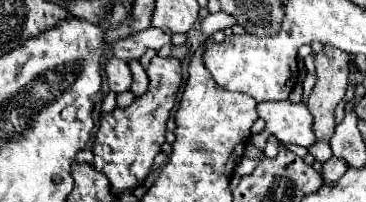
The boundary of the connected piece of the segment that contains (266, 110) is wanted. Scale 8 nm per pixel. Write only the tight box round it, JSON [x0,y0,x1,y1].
[251,101,316,149]

